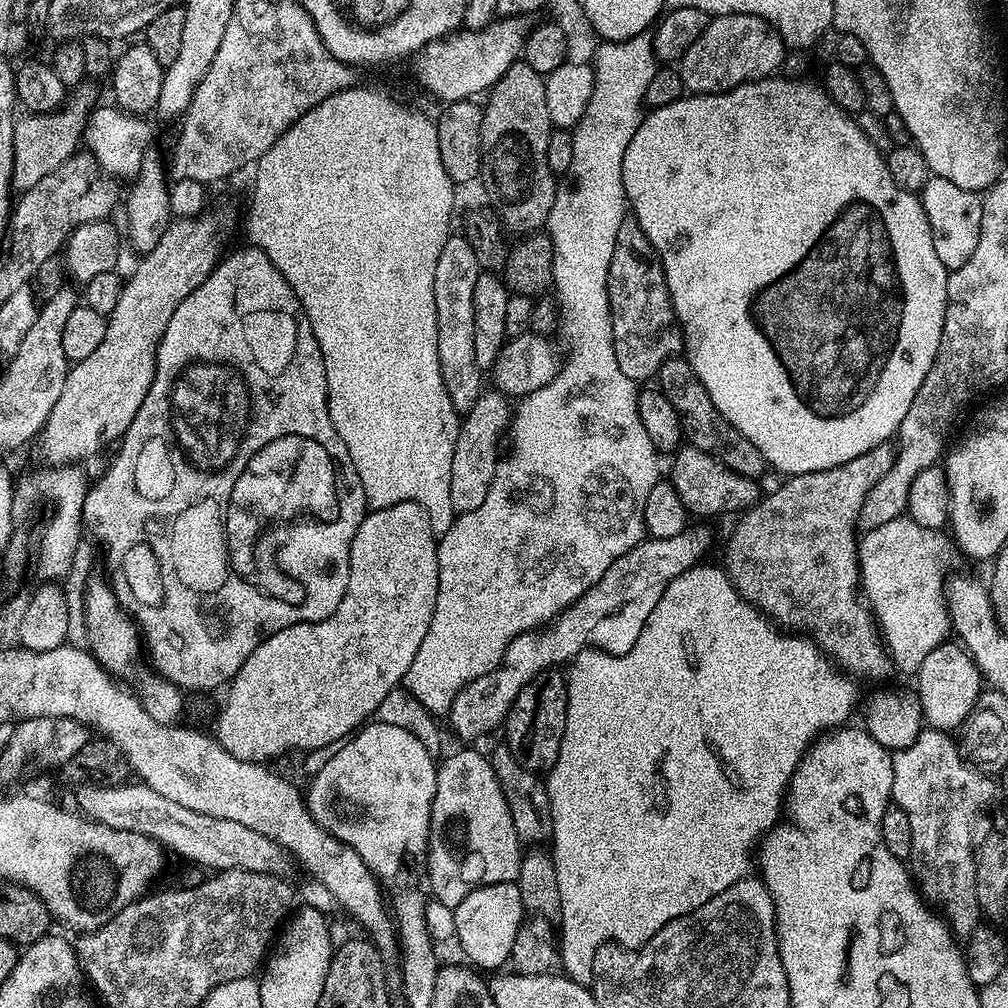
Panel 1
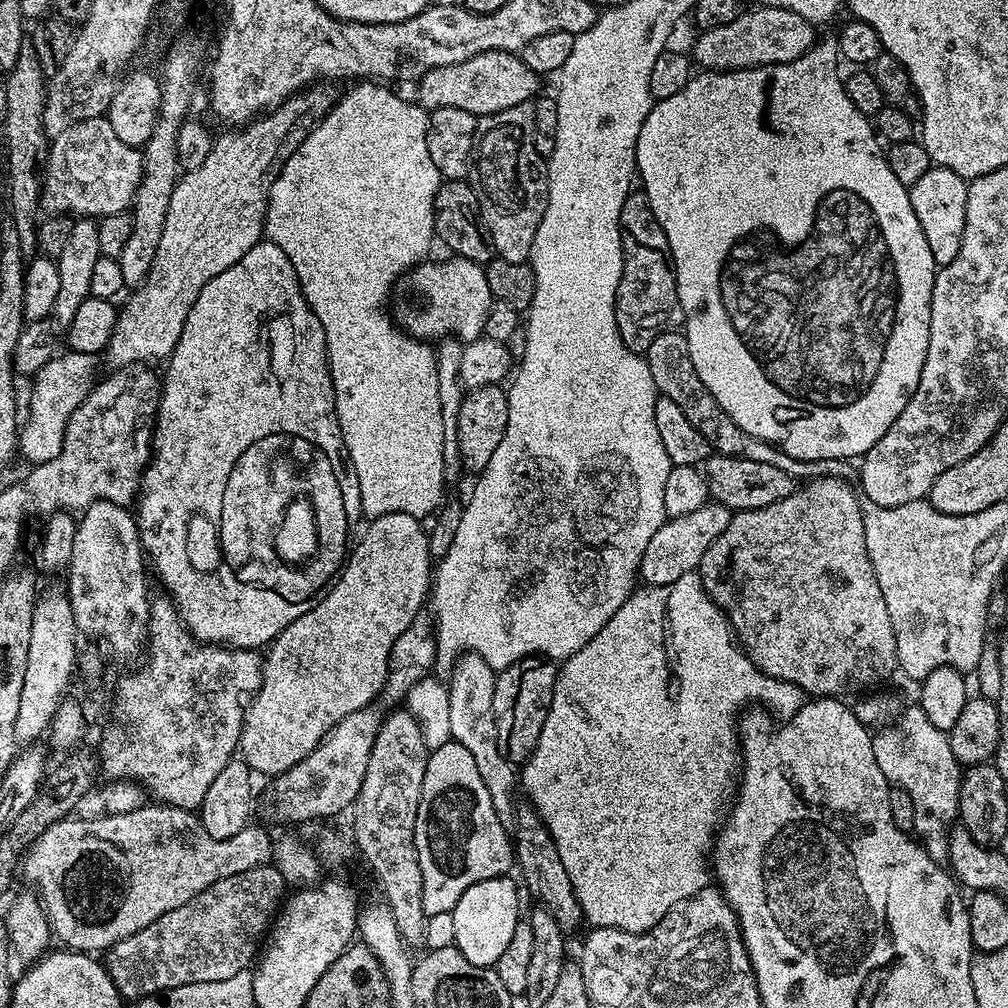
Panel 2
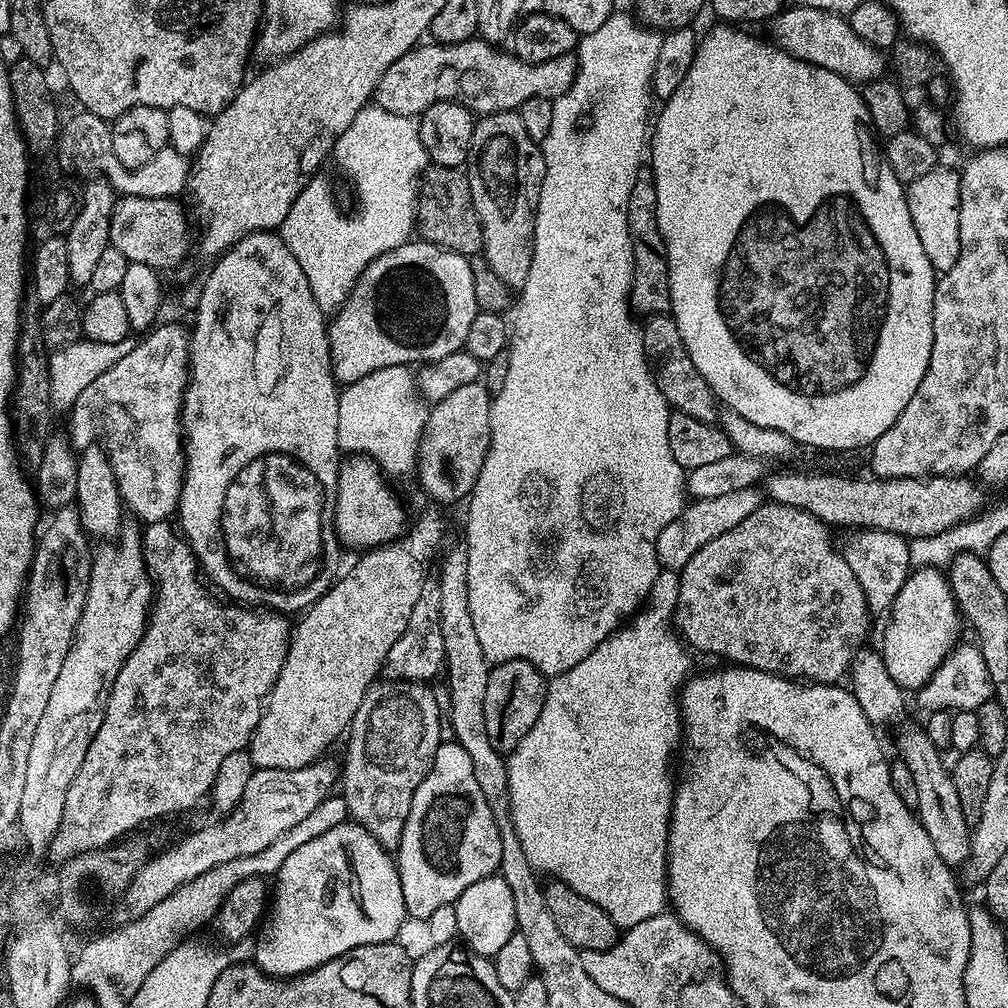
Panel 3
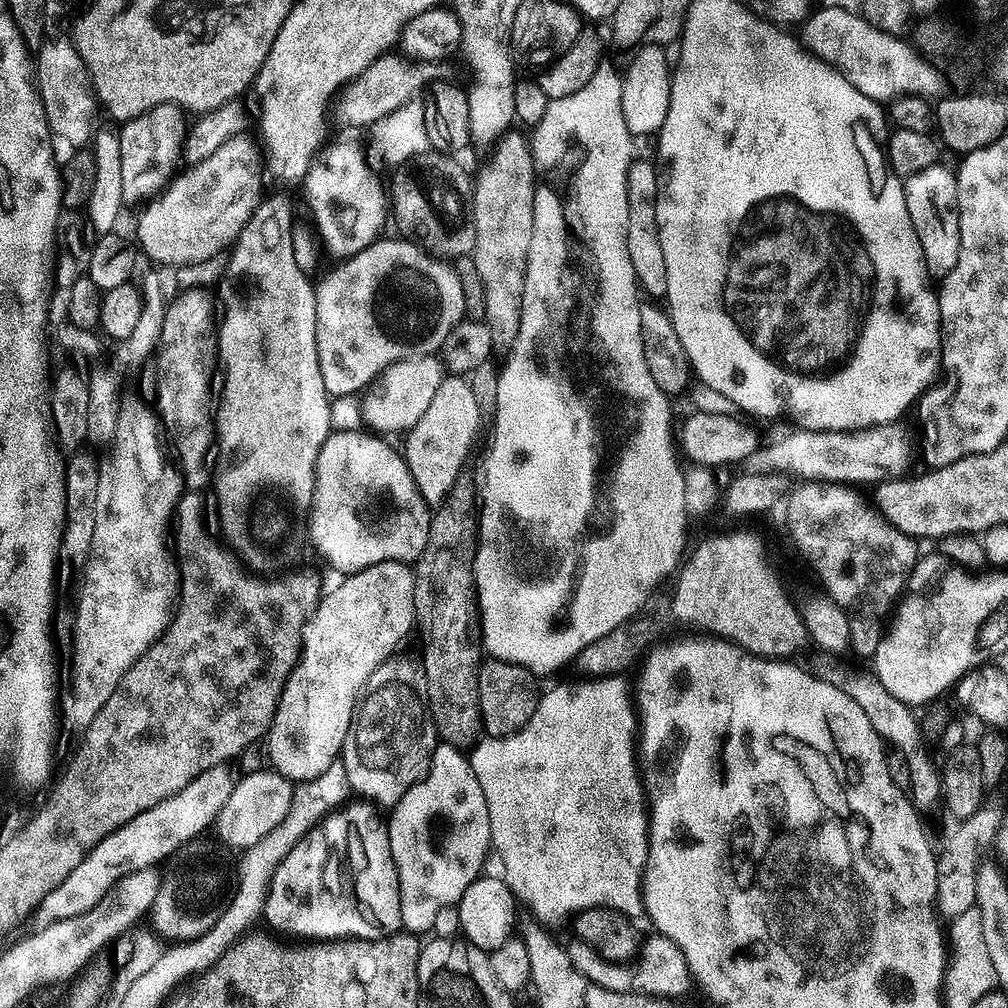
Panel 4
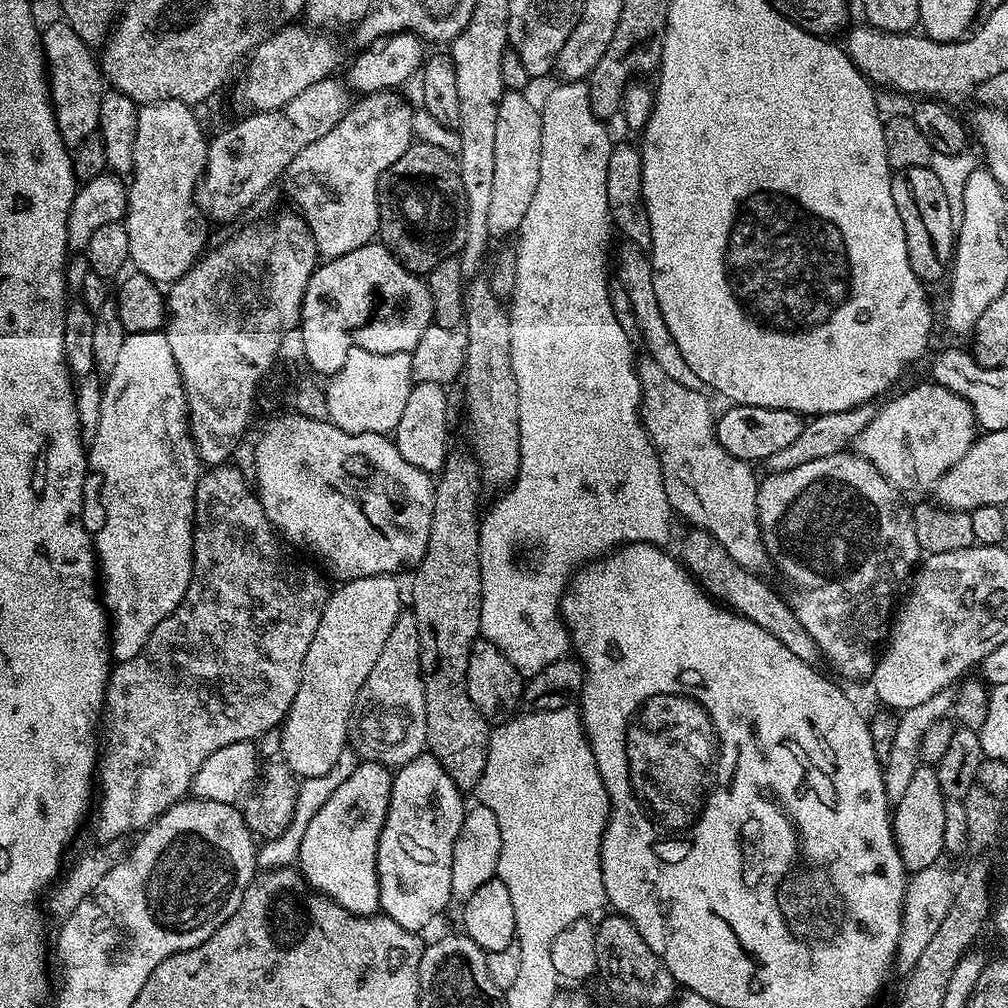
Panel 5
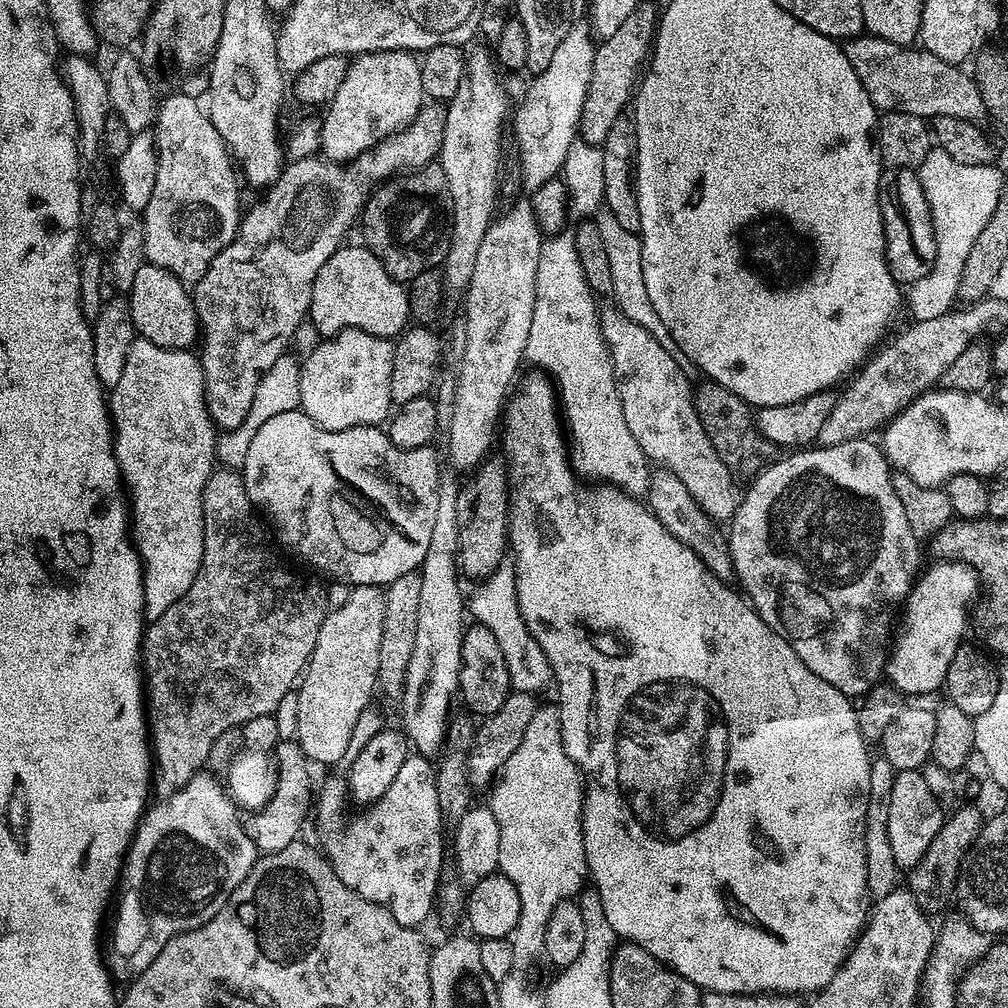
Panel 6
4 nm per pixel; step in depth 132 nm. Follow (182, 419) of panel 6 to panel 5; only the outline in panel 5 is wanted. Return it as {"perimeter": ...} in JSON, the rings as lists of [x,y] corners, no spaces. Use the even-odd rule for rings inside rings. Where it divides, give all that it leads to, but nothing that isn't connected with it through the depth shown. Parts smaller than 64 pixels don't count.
{"perimeter":[[[163,331],[159,332],[129,332],[119,351],[118,362],[115,363],[112,372],[107,373],[103,383],[101,394],[101,417],[98,423],[98,432],[86,452],[88,463],[102,476],[101,502],[105,507],[105,522],[102,530],[94,533],[94,547],[98,561],[98,572],[102,577],[102,603],[110,613],[110,656],[113,661],[129,660],[146,646],[146,638],[154,634],[154,626],[166,618],[186,594],[192,577],[192,523],[194,522],[194,494],[200,481],[202,465],[200,456],[196,452],[196,443],[192,440],[192,429],[188,426],[188,403],[184,393],[182,374],[178,370],[178,362],[174,360],[174,354],[170,351],[170,342]]]}

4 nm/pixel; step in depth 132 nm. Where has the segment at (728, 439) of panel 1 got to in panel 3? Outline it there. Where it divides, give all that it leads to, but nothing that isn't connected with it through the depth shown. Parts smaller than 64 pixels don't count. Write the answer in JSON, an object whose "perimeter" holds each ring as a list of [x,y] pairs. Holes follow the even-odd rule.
{"perimeter":[[[671,315],[649,316],[643,321],[644,357],[652,369],[658,390],[666,398],[666,402],[678,412],[685,412],[690,418],[698,418],[698,422],[716,424],[718,420],[718,401],[712,388],[698,374],[698,366],[690,358],[686,346],[682,342],[682,334],[678,334],[678,326]]]}

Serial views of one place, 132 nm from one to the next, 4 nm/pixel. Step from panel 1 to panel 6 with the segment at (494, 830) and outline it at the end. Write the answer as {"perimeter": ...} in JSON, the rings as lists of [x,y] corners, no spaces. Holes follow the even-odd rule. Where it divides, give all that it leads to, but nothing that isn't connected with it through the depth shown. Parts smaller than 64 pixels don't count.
{"perimeter":[[[410,754],[390,790],[382,794],[367,809],[365,816],[344,824],[344,796],[346,800],[346,784],[343,779],[332,780],[324,789],[319,789],[318,799],[314,804],[314,818],[320,827],[320,836],[324,839],[323,851],[326,859],[338,874],[340,881],[350,890],[354,890],[362,898],[388,908],[398,922],[407,928],[416,928],[431,914],[438,900],[438,889],[442,883],[440,871],[444,868],[444,816],[438,804],[438,786],[436,785],[436,769],[433,761],[427,756]]]}

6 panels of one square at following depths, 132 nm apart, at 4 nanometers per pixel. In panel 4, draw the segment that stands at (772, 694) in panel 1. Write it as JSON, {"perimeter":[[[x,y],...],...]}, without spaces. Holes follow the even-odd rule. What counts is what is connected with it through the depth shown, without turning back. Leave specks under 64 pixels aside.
{"perimeter":[[[584,678],[581,684],[556,684],[548,693],[541,695],[536,702],[534,714],[530,714],[530,722],[509,736],[485,735],[476,741],[470,752],[474,778],[478,778],[478,786],[482,786],[482,794],[486,794],[486,810],[490,814],[490,834],[492,848],[500,855],[500,864],[504,867],[502,878],[508,883],[508,889],[521,905],[524,904],[533,912],[541,925],[551,926],[559,920],[567,921],[578,912],[587,908],[613,908],[615,912],[629,918],[644,916],[644,896],[642,879],[644,862],[648,857],[648,814],[646,796],[642,791],[642,781],[637,765],[634,763],[634,737],[638,732],[638,718],[630,701],[630,688],[620,678]]]}

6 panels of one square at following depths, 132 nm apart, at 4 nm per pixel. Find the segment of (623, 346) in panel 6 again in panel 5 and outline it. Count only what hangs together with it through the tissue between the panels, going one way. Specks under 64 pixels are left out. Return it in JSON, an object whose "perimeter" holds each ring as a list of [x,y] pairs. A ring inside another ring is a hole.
{"perimeter":[[[644,358],[637,365],[641,393],[641,420],[644,428],[655,446],[663,474],[663,485],[666,488],[667,500],[673,511],[686,518],[693,527],[709,532],[721,544],[730,558],[738,566],[749,572],[759,573],[760,567],[769,563],[770,557],[764,539],[760,533],[760,515],[758,514],[758,476],[752,473],[753,465],[747,460],[734,458],[718,442],[714,411],[708,405],[705,393],[689,390],[678,385],[666,370],[662,370],[650,358]]]}

